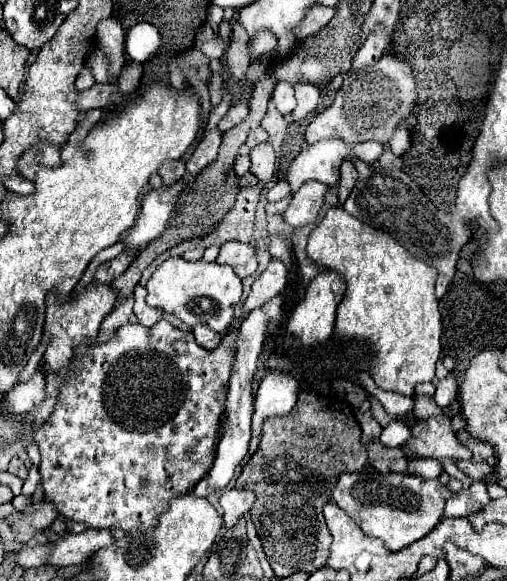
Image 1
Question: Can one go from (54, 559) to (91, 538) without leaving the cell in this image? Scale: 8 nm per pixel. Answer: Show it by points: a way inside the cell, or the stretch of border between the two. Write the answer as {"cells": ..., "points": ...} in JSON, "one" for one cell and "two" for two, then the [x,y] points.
{"cells":"one","points":[[65,546],[91,546]]}

